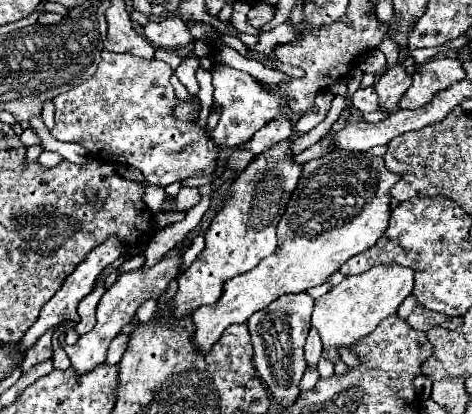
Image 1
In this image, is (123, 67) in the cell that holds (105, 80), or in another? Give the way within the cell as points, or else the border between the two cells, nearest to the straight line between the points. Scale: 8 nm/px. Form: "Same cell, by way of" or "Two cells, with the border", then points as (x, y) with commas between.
Same cell, by way of (102, 78)

